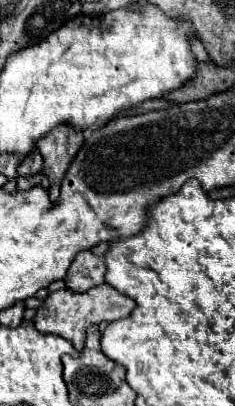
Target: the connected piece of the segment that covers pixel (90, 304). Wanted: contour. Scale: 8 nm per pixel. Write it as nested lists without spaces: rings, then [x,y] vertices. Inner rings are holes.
[[[108,284],[94,286],[88,292],[72,292],[72,290],[64,288],[64,290],[52,292],[44,300],[44,304],[36,310],[34,326],[42,334],[58,334],[58,336],[66,338],[80,352],[84,348],[86,328],[88,326],[94,326],[94,324],[100,324],[100,322],[114,322],[114,320],[126,318],[134,310],[134,306],[136,306],[136,302],[132,298],[120,294],[116,288],[112,288]]]

